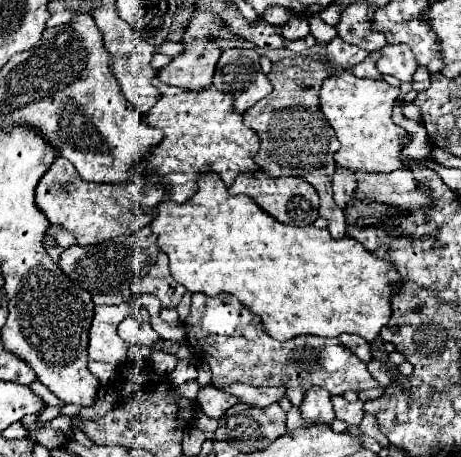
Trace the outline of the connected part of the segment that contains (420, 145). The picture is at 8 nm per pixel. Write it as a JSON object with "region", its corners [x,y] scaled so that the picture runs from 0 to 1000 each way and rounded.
{"region":[[[861,225],[852,234],[852,260],[857,260],[857,269],[866,269],[866,278],[874,278],[879,287],[887,287],[896,295],[896,309],[874,326],[874,339],[879,344],[896,344],[896,348],[926,348],[931,344],[926,287],[922,287],[922,278],[913,269],[883,260],[870,247],[870,234],[874,234],[874,225]]]}

